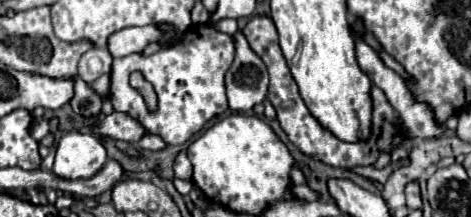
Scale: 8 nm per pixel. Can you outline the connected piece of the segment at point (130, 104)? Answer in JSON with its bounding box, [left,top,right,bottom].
[109,24,235,144]

